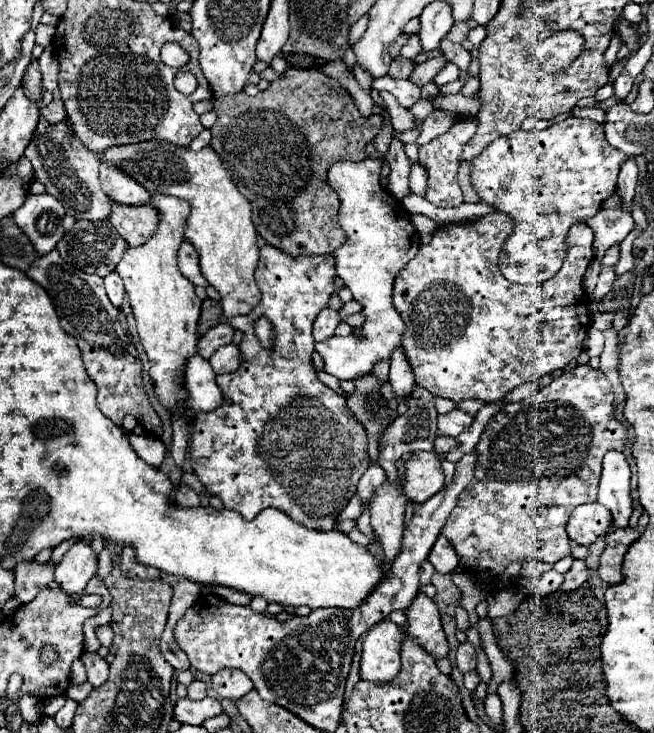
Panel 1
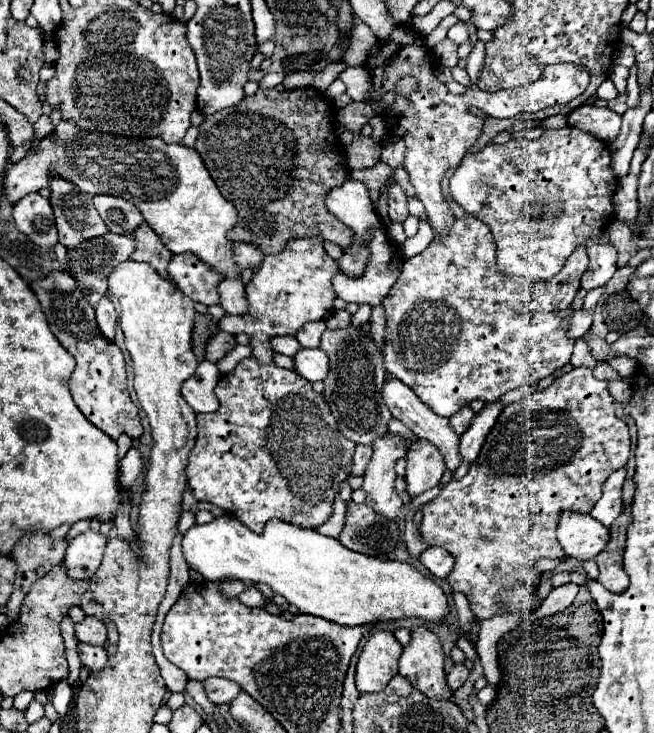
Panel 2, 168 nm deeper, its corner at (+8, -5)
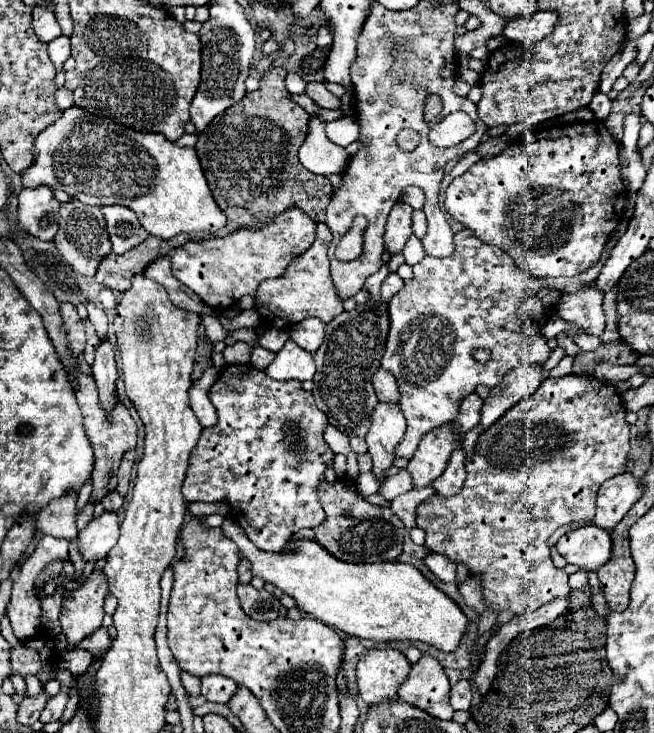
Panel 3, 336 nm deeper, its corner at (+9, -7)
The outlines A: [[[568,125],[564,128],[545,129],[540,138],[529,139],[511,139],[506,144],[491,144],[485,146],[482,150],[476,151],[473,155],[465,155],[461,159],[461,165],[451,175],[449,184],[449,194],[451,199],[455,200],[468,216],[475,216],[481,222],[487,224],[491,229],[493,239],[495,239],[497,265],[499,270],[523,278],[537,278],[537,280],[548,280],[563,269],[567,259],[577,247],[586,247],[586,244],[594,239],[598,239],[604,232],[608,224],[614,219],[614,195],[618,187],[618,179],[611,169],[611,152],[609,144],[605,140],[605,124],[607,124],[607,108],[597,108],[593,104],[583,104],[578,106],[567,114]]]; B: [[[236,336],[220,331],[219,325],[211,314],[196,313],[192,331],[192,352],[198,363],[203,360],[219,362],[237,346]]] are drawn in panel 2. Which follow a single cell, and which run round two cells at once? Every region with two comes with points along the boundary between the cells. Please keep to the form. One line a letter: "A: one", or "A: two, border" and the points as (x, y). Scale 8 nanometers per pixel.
A: two, border (568, 125), (576, 125), (601, 140)
B: two, border (219, 331), (207, 341), (205, 346), (206, 358)

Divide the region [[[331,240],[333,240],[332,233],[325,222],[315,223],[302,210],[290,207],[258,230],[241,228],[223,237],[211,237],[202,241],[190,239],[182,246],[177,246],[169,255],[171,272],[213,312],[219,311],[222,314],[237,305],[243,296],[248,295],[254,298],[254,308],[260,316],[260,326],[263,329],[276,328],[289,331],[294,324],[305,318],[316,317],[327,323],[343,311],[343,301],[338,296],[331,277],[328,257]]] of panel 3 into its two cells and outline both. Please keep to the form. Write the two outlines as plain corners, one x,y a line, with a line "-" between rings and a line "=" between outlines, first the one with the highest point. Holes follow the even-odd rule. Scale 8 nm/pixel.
295,207
284,209
261,228
241,228
223,237
191,240
177,246
169,255
171,272
213,312
223,313
237,305
243,296
256,295
262,281
277,278
294,256
303,254
315,240
317,223
=
317,223
315,240
303,254
294,256
288,267
277,278
262,281
254,298
263,329
276,328
289,331
294,324
305,318
316,317
322,322
331,322
343,311
343,301
336,292
330,270
328,248
333,240
329,226

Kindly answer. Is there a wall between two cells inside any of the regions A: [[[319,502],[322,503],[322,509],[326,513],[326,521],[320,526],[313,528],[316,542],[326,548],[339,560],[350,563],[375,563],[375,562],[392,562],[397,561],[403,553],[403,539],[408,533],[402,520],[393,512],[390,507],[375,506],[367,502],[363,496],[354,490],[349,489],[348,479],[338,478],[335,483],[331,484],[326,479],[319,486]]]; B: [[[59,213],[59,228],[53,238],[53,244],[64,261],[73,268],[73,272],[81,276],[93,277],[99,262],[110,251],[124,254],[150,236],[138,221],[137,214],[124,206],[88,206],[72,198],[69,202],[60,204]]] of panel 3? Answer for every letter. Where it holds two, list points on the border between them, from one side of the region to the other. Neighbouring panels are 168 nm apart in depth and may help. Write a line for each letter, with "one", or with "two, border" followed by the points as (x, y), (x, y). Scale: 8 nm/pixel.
A: one
B: two, border (101, 207), (100, 211), (103, 215), (112, 250)

